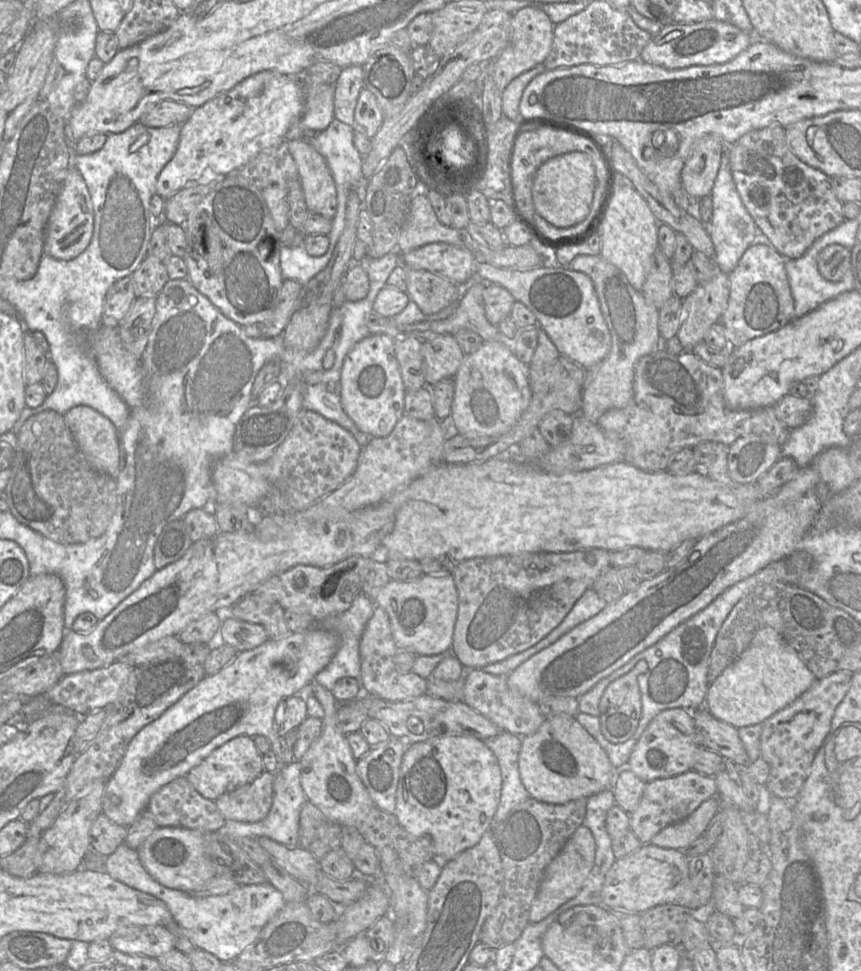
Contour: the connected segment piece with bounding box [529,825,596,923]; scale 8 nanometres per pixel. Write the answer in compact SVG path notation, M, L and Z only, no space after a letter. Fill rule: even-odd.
M581 825L569 838L559 854L546 867L540 887L530 908L529 922L542 921L580 892L594 866L595 854L596 843L594 836L588 827Z

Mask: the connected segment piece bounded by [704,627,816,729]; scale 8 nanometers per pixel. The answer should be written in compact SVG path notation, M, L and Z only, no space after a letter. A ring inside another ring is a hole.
M764 627L756 632L748 648L709 685L704 707L715 718L736 729L757 725L791 704L808 690L815 680L814 674L783 637L774 628Z

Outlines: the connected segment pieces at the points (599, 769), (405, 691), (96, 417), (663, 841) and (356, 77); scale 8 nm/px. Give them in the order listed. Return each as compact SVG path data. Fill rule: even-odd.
M560 714L546 718L535 733L521 738L518 768L521 781L530 797L540 802L564 804L579 798L589 798L605 790L613 791L616 782L616 768L597 740L579 724L576 716Z
M375 605L360 641L360 683L363 692L389 702L409 701L426 693L427 679L413 672L400 674L396 671L394 657L398 651L400 650L392 634L389 616L382 607Z
M78 405L64 415L80 451L97 471L115 480L119 474L120 442L115 425L86 405Z
M719 795L711 797L701 803L687 818L662 829L650 843L662 848L683 850L703 835L720 808Z
M361 65L342 68L334 84L334 117L341 122L355 126L354 112L359 94L364 88L364 70Z

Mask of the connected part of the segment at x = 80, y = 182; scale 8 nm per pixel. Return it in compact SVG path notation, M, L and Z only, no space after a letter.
M70 167L48 219L43 251L58 260L71 260L90 244L94 230L93 203L83 176Z

